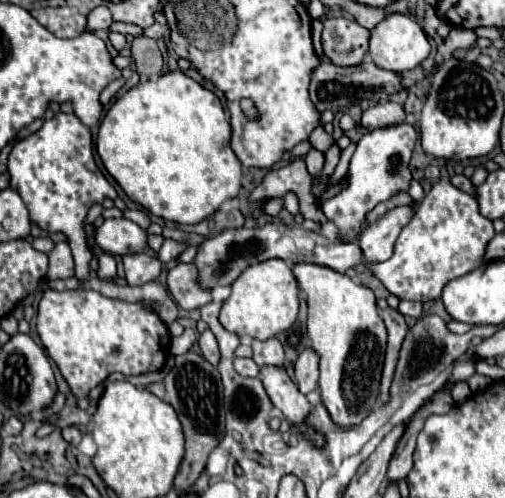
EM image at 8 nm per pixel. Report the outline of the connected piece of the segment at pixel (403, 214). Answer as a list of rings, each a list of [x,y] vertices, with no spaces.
[[[417,202],[413,206],[399,206],[395,210],[389,210],[383,218],[377,218],[371,224],[367,224],[359,240],[365,260],[369,262],[387,260],[393,254],[393,244],[399,232],[403,230],[403,226],[411,222],[415,208],[417,208]]]

